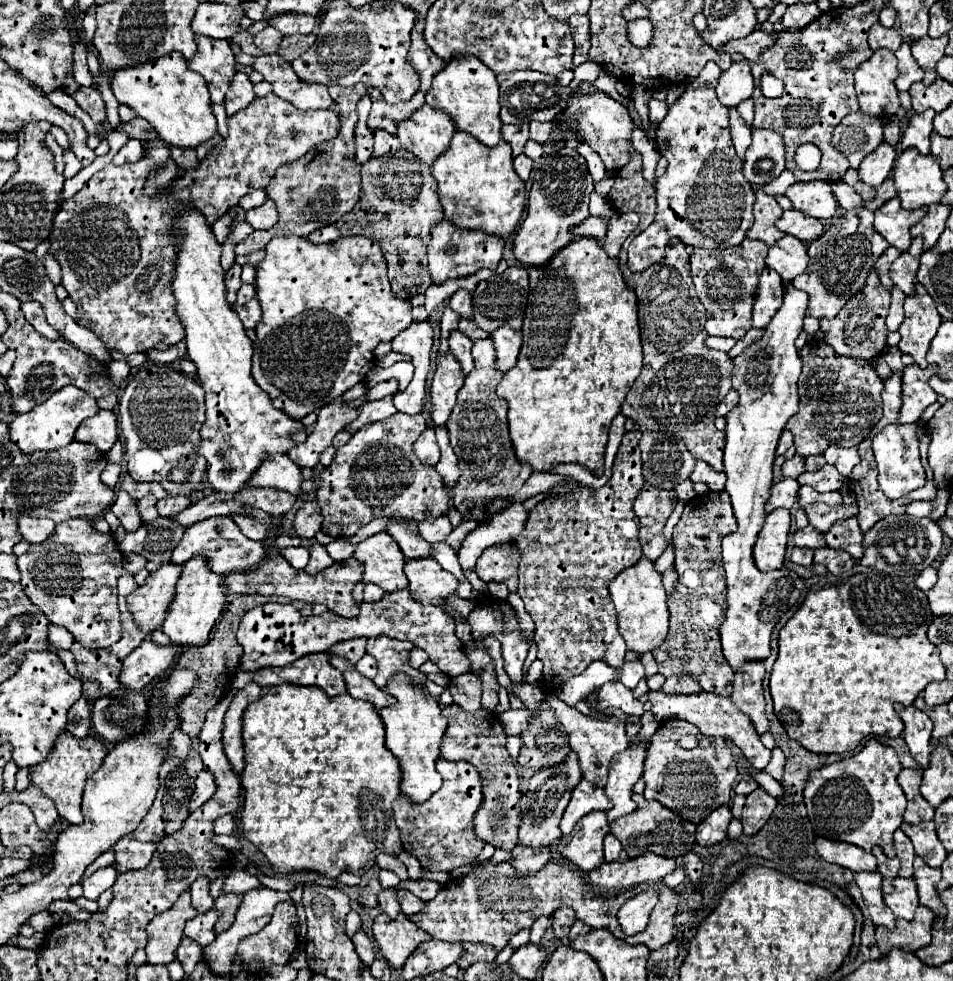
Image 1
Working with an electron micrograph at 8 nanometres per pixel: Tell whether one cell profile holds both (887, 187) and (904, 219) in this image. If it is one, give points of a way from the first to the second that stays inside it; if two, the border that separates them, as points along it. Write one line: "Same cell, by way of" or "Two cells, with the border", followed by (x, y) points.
Two cells, with the border (873, 210), (880, 208), (880, 206), (883, 206), (886, 202), (888, 202), (888, 200), (897, 197)

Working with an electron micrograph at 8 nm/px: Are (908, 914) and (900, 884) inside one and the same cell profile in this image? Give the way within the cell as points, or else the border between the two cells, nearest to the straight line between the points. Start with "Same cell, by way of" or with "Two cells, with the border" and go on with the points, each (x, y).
Same cell, by way of (907, 909), (911, 887)

